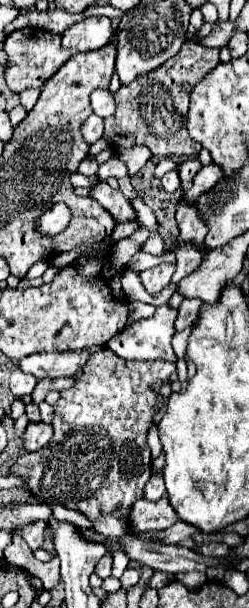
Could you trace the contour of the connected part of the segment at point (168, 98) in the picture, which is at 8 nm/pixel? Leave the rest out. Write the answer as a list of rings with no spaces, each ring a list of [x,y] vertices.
[[[183,43],[175,57],[167,59],[161,67],[137,77],[133,83],[123,85],[115,93],[115,115],[105,121],[105,137],[113,147],[145,145],[151,149],[153,157],[195,157],[201,151],[201,145],[195,143],[185,129],[189,91],[209,73],[209,69],[215,69],[217,63],[219,49],[209,49],[201,43]]]

